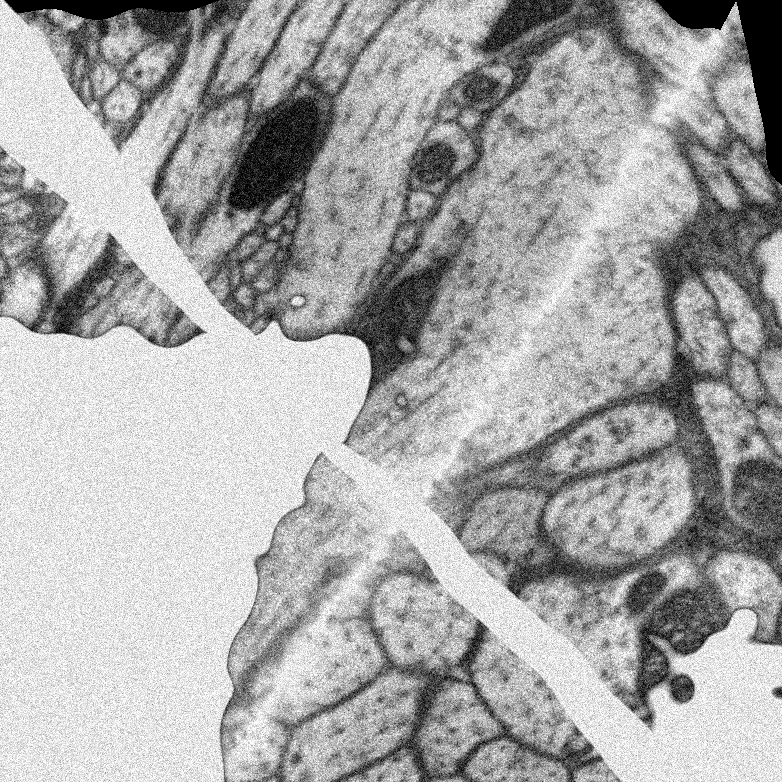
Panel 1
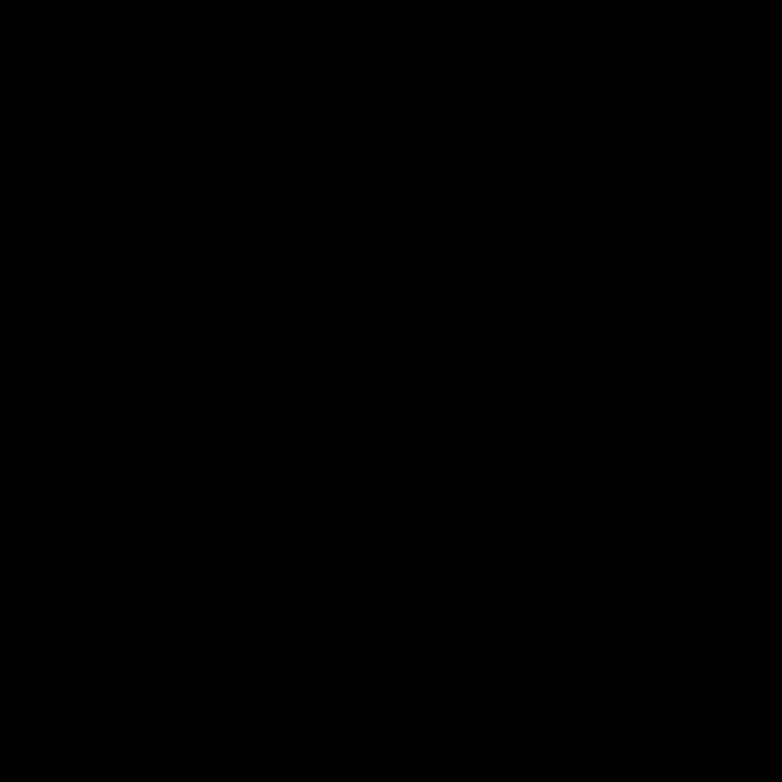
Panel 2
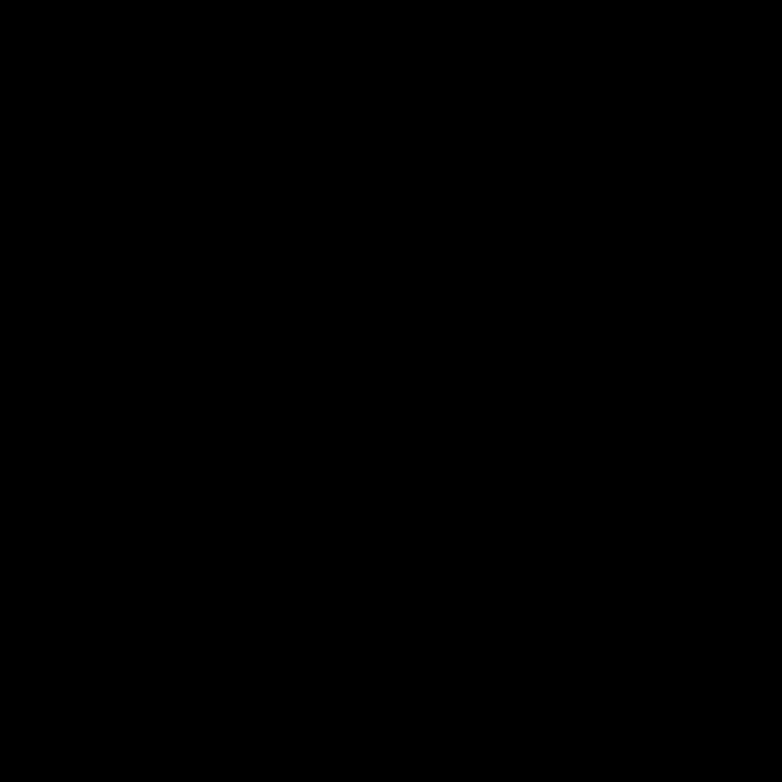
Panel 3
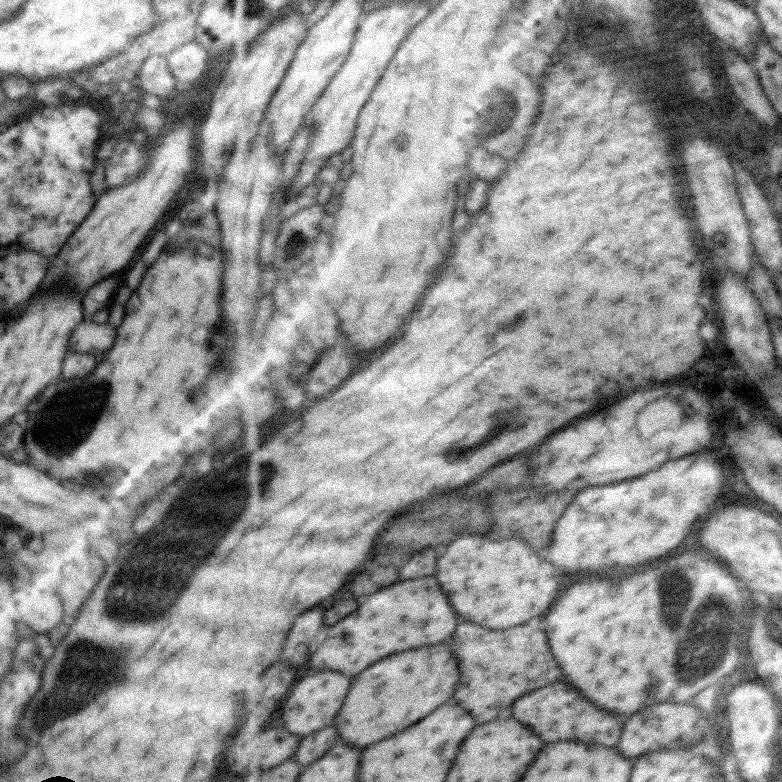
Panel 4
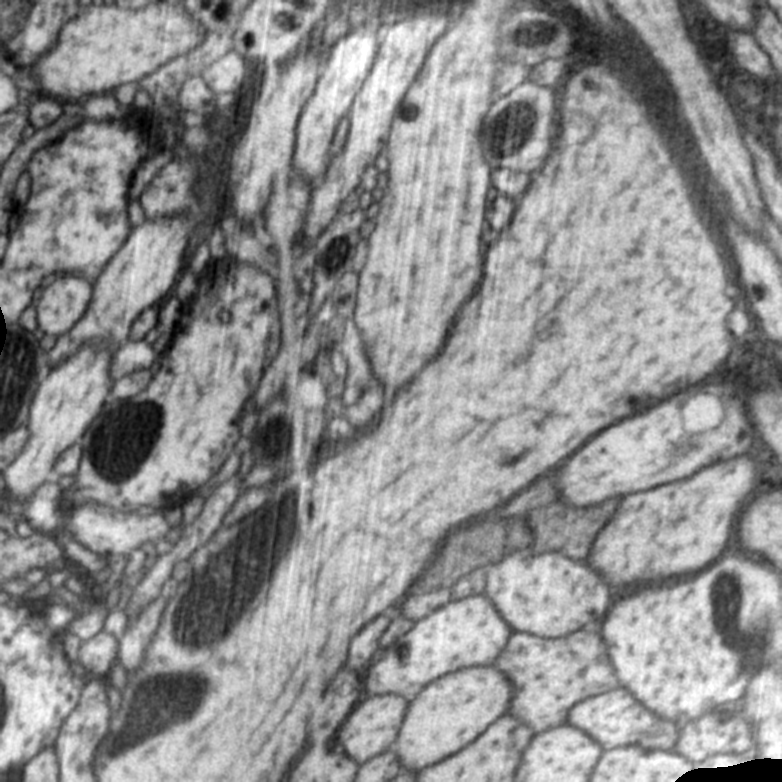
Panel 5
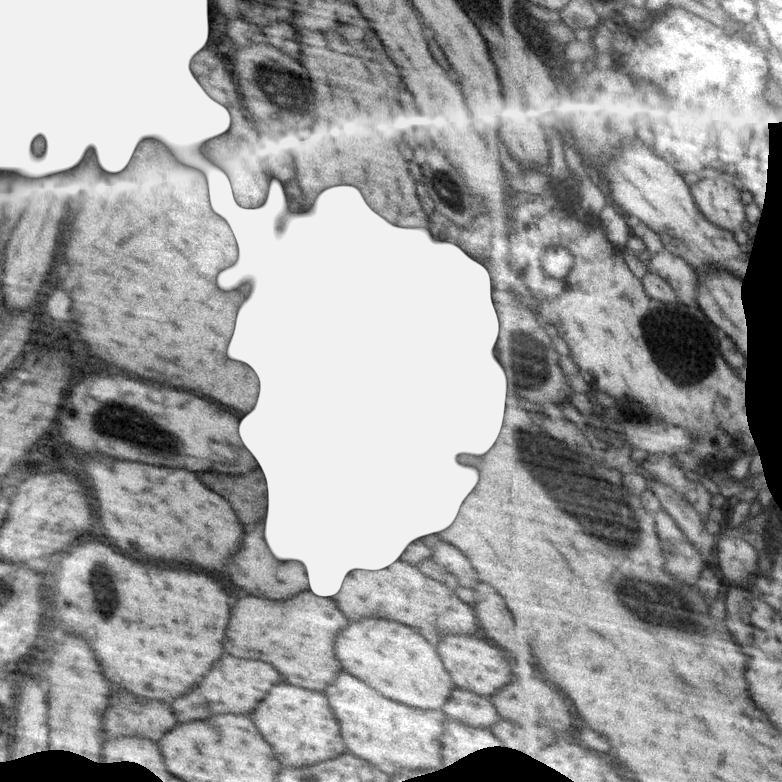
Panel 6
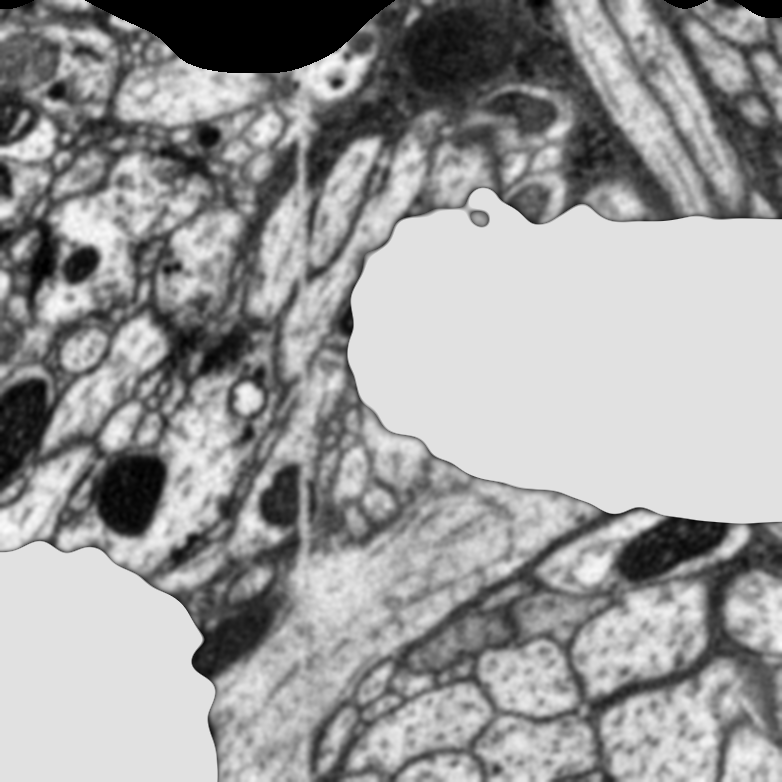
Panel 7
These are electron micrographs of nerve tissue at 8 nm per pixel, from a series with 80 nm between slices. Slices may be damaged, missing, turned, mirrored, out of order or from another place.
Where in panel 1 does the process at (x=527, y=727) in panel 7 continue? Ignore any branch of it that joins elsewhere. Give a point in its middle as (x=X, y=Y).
(x=458, y=721)

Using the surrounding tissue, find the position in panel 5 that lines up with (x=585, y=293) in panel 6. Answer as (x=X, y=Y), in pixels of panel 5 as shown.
(x=210, y=378)

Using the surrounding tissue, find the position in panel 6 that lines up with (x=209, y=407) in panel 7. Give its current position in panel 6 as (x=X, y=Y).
(x=594, y=268)

